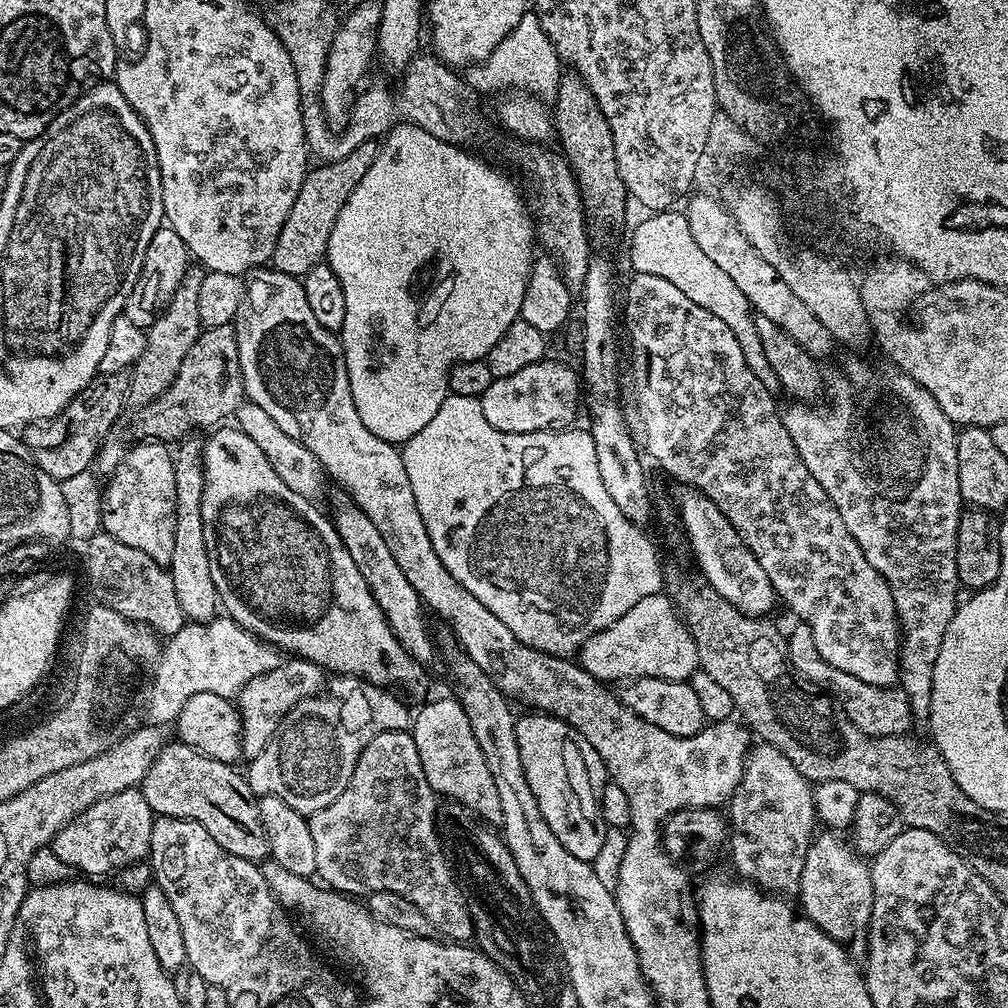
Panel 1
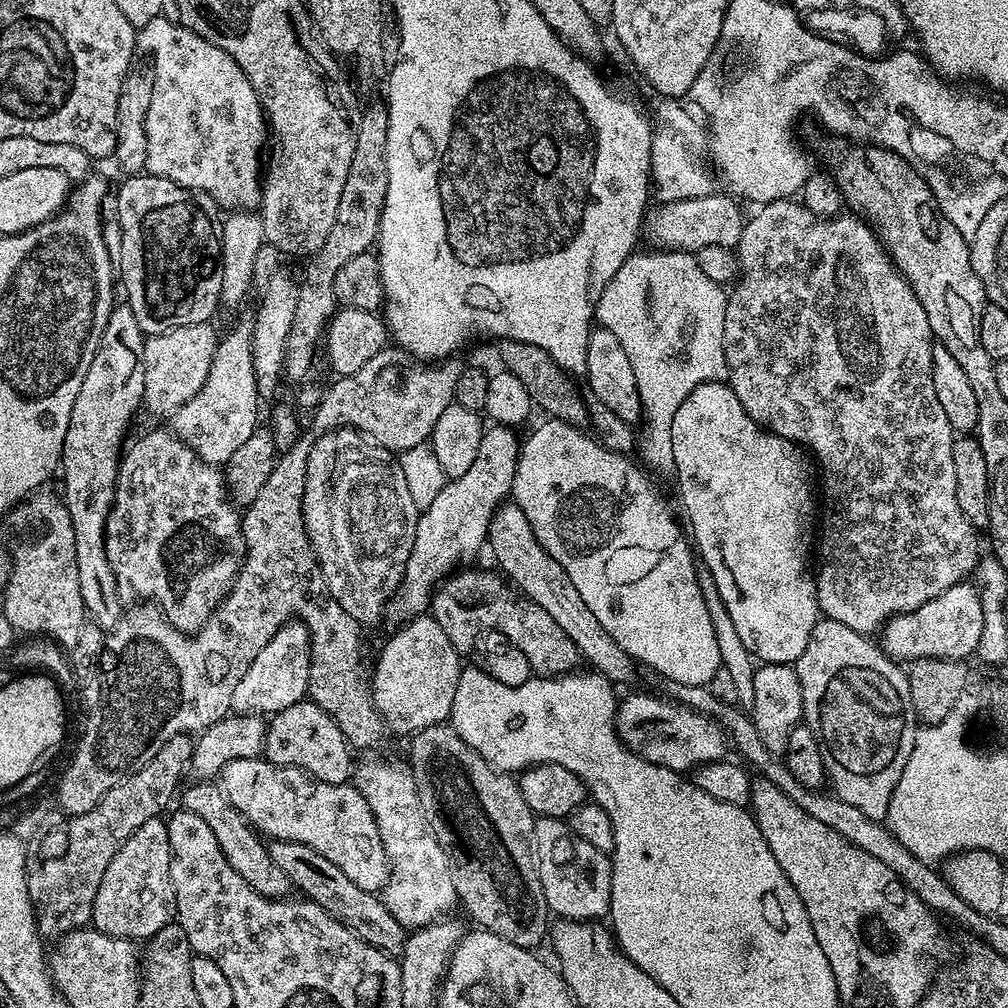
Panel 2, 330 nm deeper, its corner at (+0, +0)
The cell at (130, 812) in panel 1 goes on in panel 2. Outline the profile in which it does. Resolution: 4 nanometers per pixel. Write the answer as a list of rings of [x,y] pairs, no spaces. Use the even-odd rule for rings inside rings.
[[[157,818],[150,822],[142,822],[126,842],[110,858],[110,866],[106,866],[106,874],[102,874],[102,882],[98,886],[98,894],[94,894],[94,910],[91,927],[102,934],[110,934],[114,938],[122,938],[133,942],[147,942],[152,939],[162,926],[173,923],[176,914],[174,898],[174,882],[170,882],[170,834],[167,823]]]

